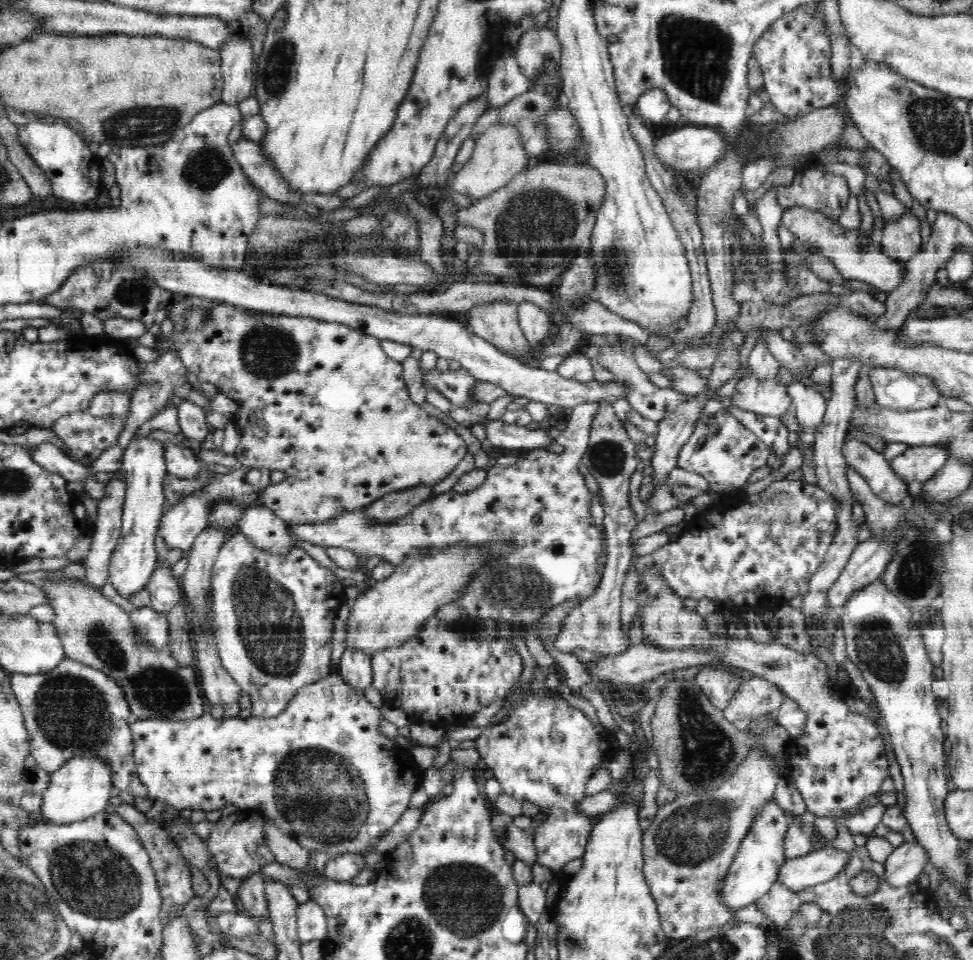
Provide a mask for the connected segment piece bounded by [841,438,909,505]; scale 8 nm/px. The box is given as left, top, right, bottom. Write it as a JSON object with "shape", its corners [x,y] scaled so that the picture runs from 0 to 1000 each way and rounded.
{"shape":[[[880,456],[869,457],[864,470],[871,485],[884,497],[888,497],[895,511],[911,522],[911,525],[925,526],[933,522],[934,510],[931,502],[919,493],[915,480],[908,472]]]}

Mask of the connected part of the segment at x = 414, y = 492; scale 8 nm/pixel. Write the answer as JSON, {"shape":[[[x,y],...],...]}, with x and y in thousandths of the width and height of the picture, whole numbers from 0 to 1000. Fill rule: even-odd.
{"shape":[[[434,506],[401,514],[376,528],[376,534],[386,545],[400,545],[417,538],[428,526],[436,523],[446,506]]]}

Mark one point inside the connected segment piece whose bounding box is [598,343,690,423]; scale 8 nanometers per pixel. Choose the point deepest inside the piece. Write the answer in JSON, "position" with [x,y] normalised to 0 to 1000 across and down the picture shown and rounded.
{"position":[670,419]}

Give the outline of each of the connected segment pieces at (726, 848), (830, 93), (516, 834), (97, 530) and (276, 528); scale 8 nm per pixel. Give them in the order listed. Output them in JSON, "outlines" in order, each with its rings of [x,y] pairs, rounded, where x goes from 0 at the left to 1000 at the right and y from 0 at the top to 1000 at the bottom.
{"outlines":[[[[772,779],[754,806],[742,814],[738,821],[696,828],[691,835],[677,839],[672,855],[661,866],[661,909],[674,939],[680,969],[687,977],[701,979],[723,969],[744,967],[758,960],[754,948],[742,939],[745,915],[777,848],[789,832],[794,831],[800,811],[793,786],[786,780]]],[[[825,6],[799,19],[775,47],[775,59],[781,68],[791,106],[810,124],[861,106],[865,88],[859,86],[855,78],[853,58],[853,43],[842,33],[842,23],[831,19]]],[[[554,844],[553,848],[547,852],[547,861],[545,864],[530,863],[527,858],[520,865],[520,871],[518,871],[518,881],[522,886],[535,896],[543,902],[549,902],[552,899],[551,896],[551,882],[548,876],[548,867],[551,860],[564,851],[563,845]]],[[[113,500],[108,505],[108,516],[100,523],[94,572],[84,584],[88,593],[87,602],[99,613],[112,604],[112,583],[126,549],[128,513],[128,500]]],[[[266,521],[250,531],[245,545],[245,552],[255,559],[255,564],[286,578],[295,578],[298,572],[306,571],[295,550],[296,545]]]]}

